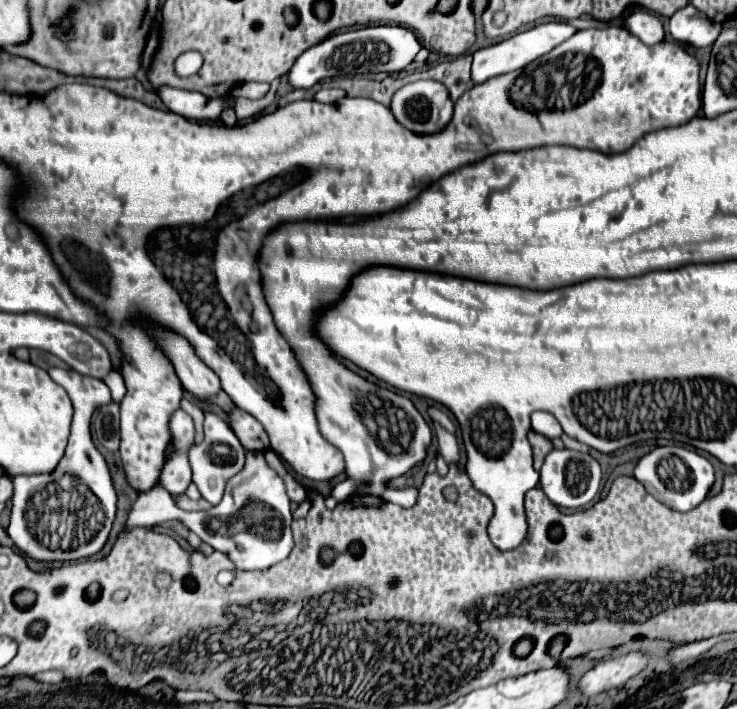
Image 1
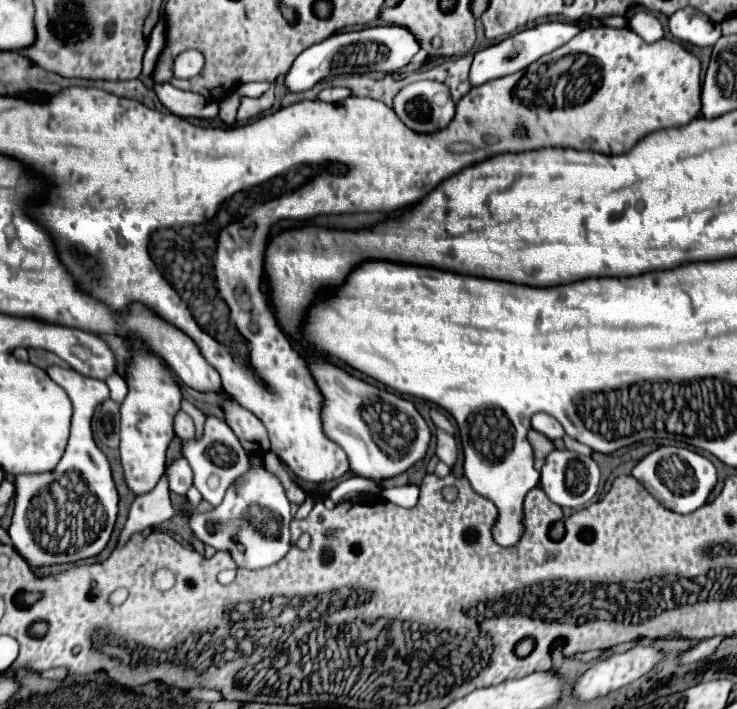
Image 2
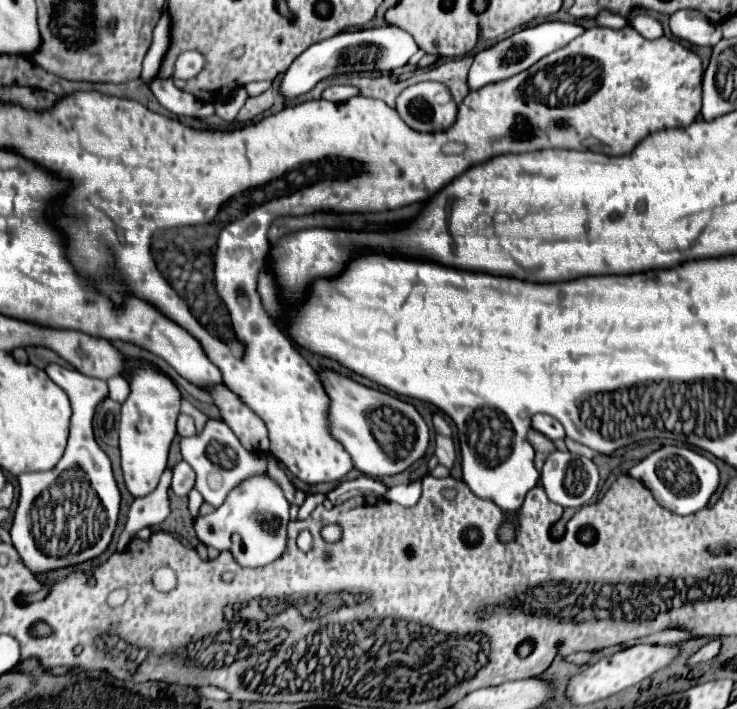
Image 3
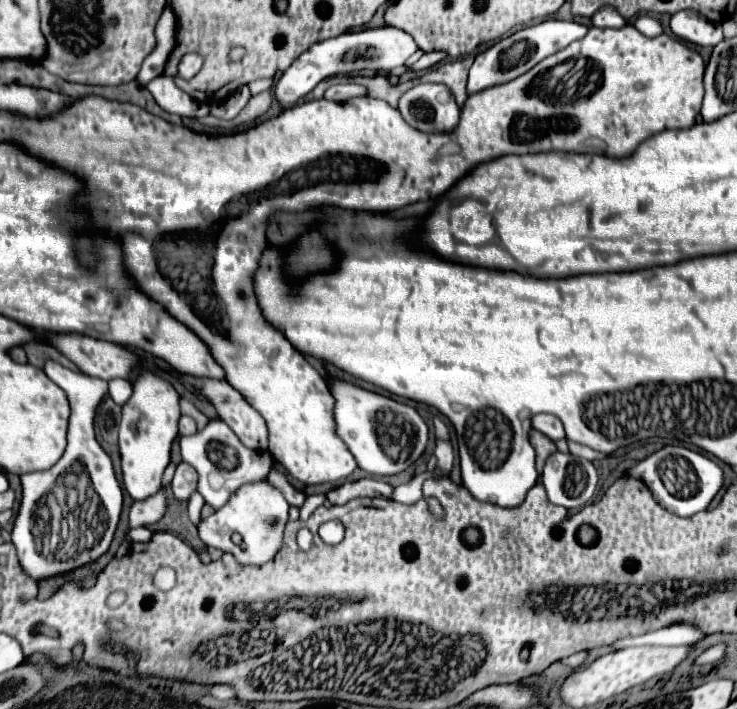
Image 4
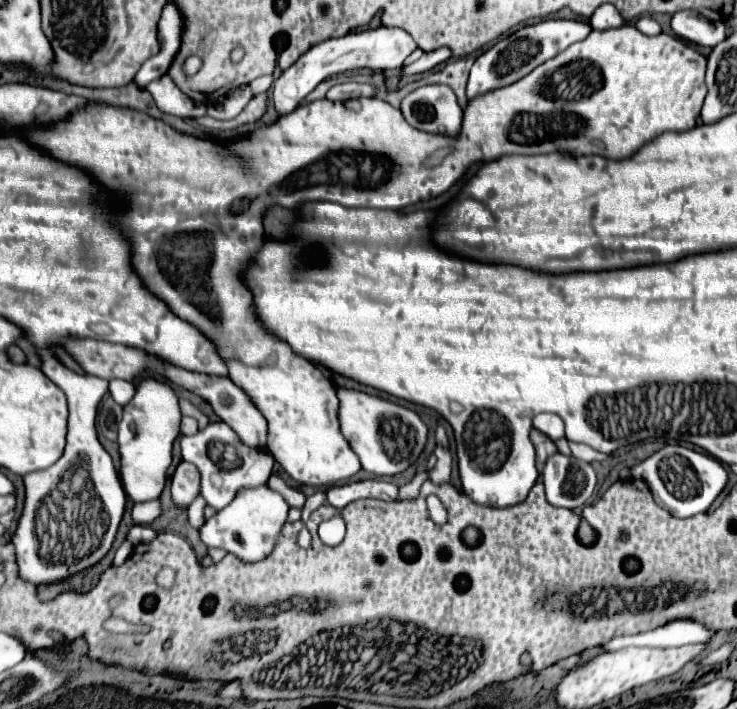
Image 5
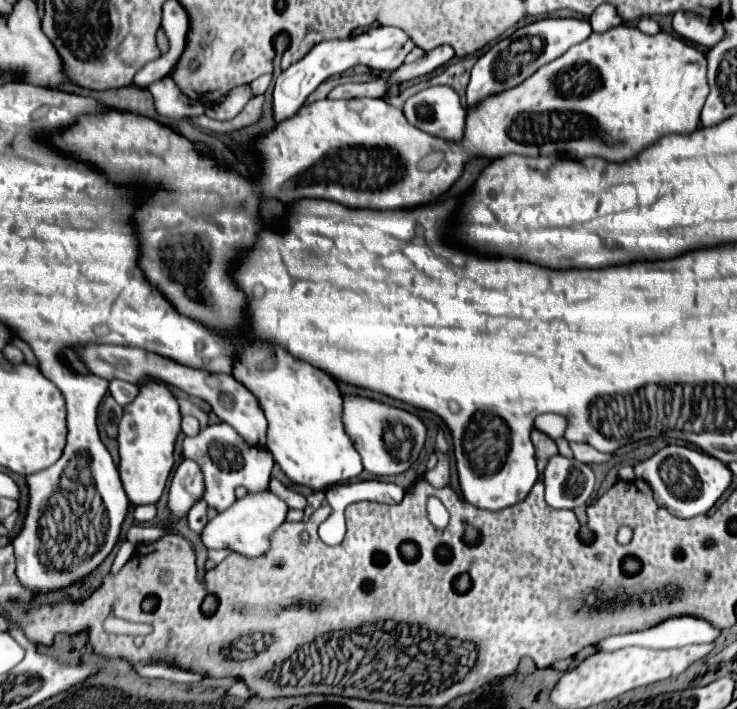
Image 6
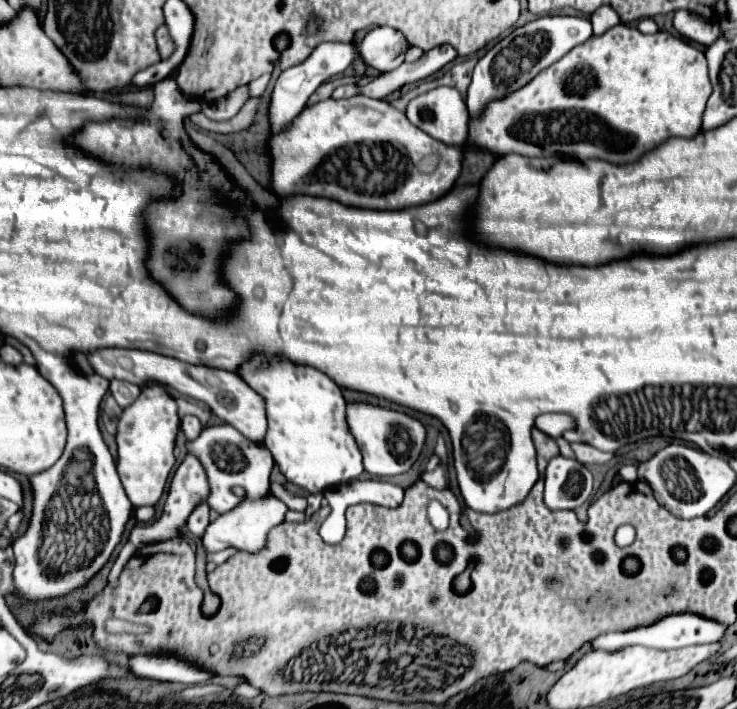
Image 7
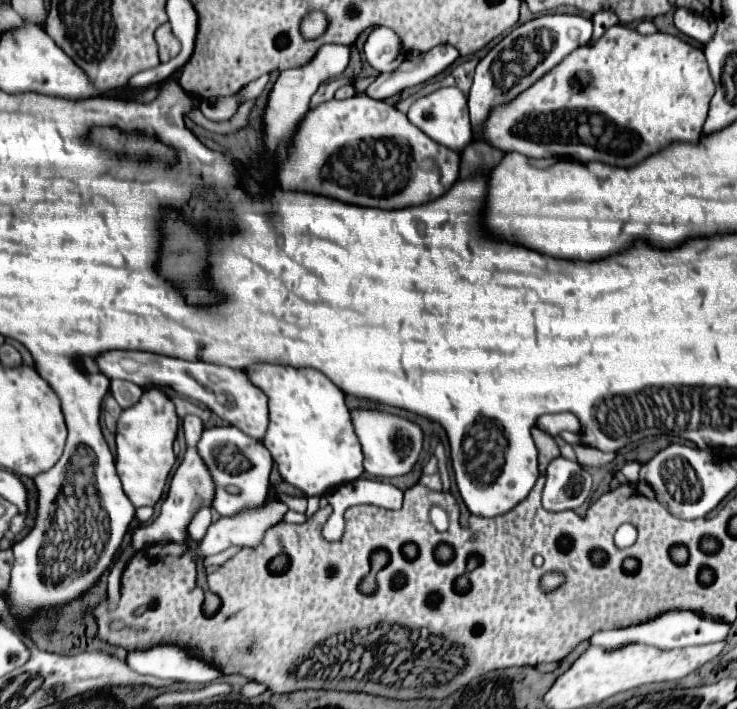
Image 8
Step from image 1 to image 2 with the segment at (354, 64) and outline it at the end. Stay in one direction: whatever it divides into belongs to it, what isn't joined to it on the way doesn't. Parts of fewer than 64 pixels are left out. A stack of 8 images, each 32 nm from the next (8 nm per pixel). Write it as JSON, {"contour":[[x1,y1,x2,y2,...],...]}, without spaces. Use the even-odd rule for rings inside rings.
{"contour":[[377,26,358,30,358,32,342,32,326,38,324,42,318,42,310,48,306,48,292,64,292,68,286,74,284,86,286,92,306,92,314,84,318,84,322,78,334,76,334,74,362,74,362,72,394,72,410,62,410,58,420,50,414,36,400,26]]}

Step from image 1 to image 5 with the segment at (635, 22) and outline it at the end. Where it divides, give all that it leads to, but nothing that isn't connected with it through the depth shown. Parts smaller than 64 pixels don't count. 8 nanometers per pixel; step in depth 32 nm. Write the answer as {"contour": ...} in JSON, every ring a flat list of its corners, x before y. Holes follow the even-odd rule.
{"contour":[[650,16,640,18,640,20,636,22,636,28,638,28,642,34,646,34,646,36,656,36,656,34,660,34,660,24,658,24,656,20,652,20]]}

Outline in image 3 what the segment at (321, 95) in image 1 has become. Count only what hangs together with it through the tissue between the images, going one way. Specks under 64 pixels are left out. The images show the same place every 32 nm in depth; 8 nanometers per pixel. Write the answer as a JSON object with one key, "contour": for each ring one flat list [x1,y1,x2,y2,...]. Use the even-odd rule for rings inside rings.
{"contour":[[330,86,324,90,322,98,332,100,332,102,344,102,344,100,358,96,358,94,360,94,360,90,356,86]]}

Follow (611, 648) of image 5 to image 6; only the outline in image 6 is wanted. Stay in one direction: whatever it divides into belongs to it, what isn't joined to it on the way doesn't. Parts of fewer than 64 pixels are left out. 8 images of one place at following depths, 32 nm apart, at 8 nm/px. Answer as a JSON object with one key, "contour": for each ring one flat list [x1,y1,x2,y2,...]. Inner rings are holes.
{"contour":[[676,616,668,618,648,630,606,636,596,644,597,652,614,652,630,646,640,648,682,648,688,644,714,642,720,636,720,628,696,618,696,616]]}

